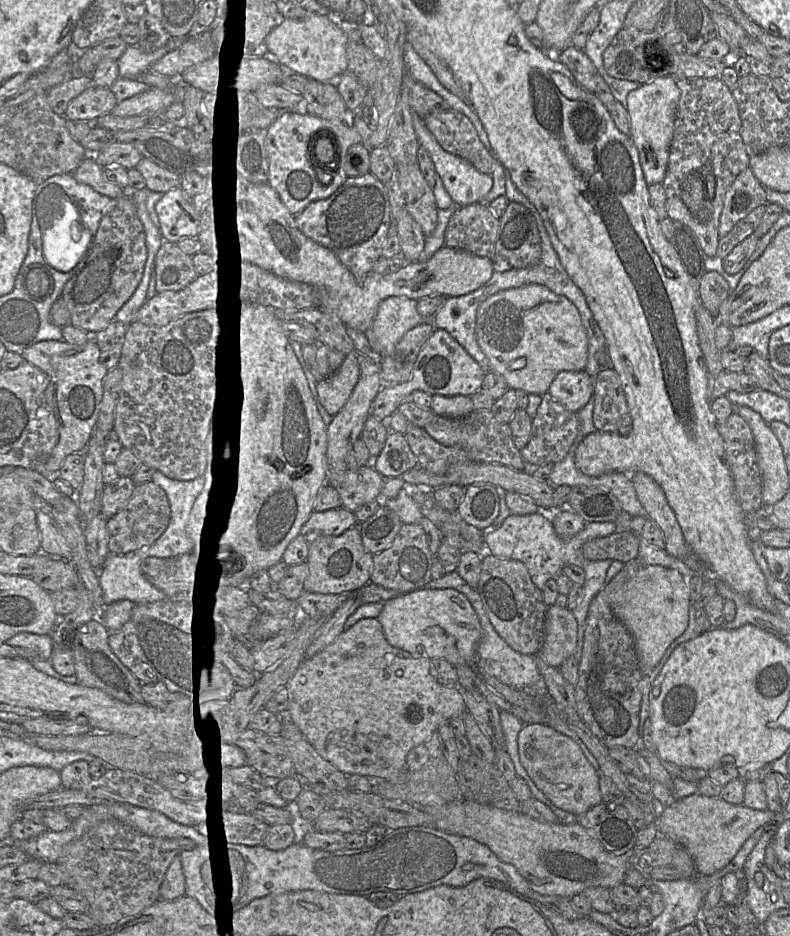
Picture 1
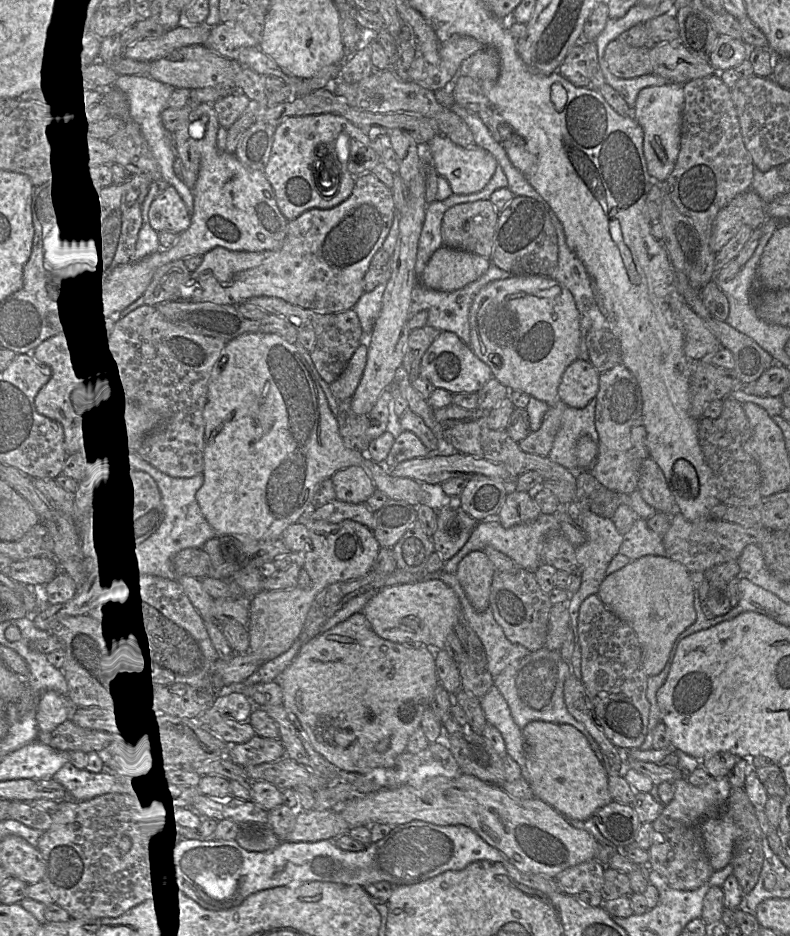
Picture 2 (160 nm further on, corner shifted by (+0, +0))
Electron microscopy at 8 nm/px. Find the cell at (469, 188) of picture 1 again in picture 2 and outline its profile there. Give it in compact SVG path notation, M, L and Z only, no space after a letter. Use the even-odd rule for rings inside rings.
M436 135L423 148L430 165L438 175L446 178L454 194L472 194L481 191L491 180L498 165L495 157L484 148L473 145L464 148L443 135Z

